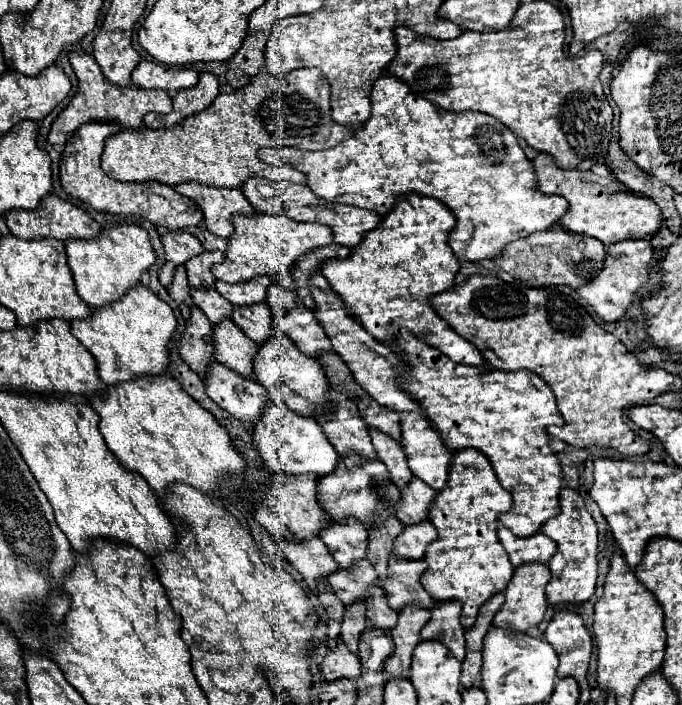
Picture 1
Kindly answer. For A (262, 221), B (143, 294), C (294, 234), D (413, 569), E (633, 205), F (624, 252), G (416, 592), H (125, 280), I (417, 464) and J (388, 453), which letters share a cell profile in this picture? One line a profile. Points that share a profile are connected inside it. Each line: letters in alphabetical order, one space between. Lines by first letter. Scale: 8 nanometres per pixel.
A C
B
D G
E
F
H
I
J

